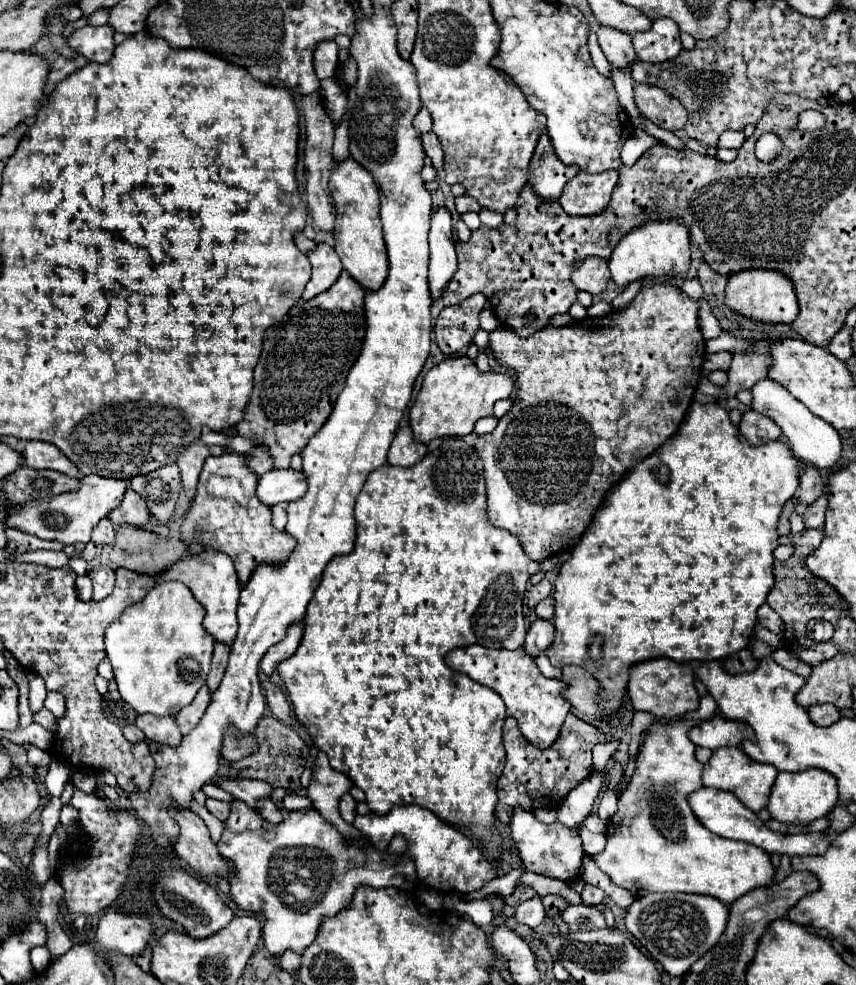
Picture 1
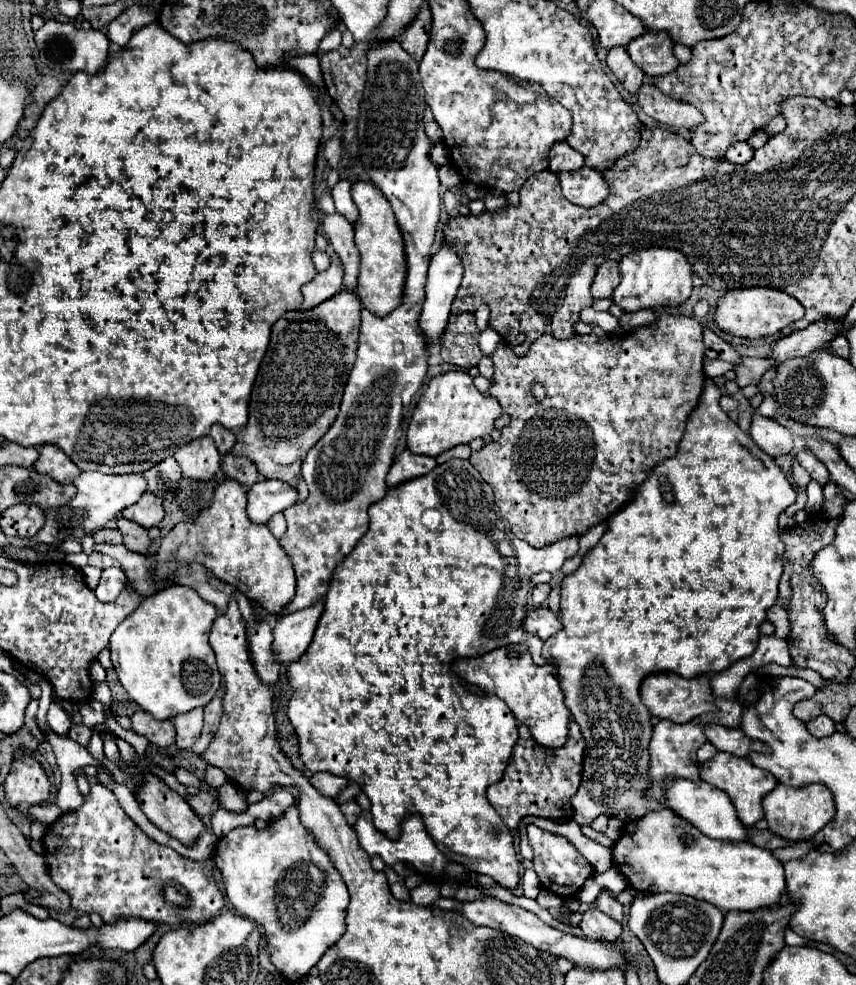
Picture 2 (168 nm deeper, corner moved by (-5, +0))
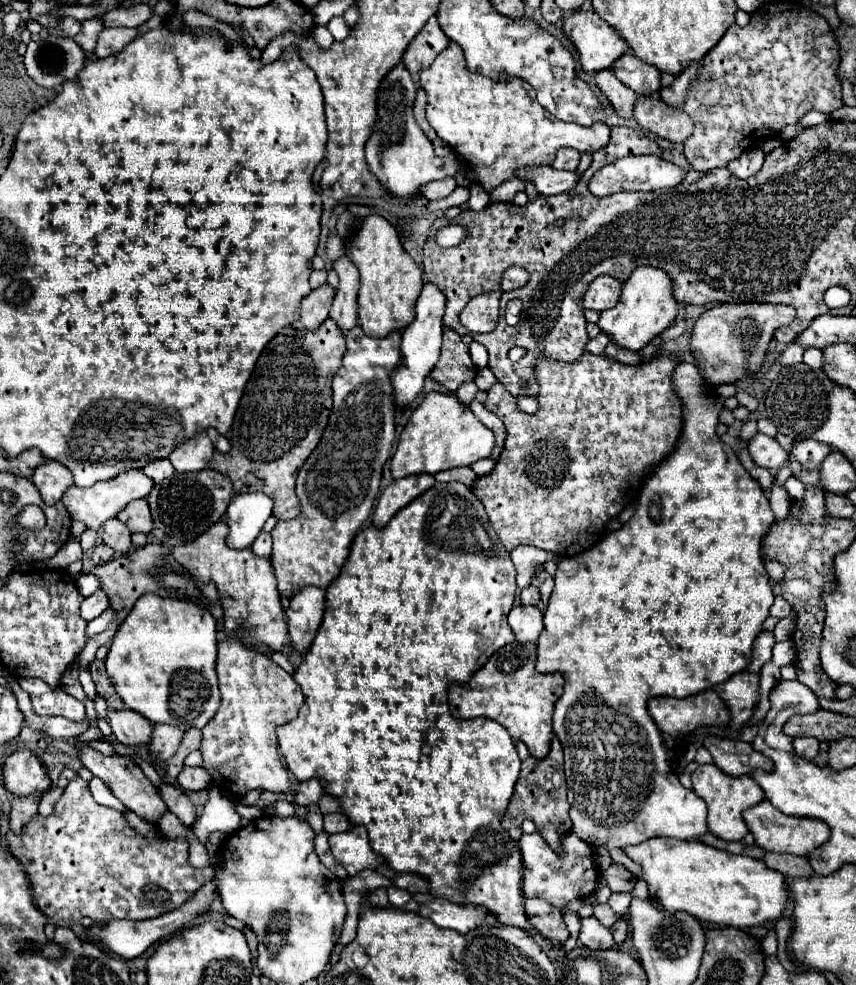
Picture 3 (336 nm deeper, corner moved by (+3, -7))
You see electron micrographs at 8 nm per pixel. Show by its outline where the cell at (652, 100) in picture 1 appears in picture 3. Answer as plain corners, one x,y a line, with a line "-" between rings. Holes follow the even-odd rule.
656,95
636,99
634,119
644,131
668,139
672,143
684,143
694,129
692,119
684,111
666,105

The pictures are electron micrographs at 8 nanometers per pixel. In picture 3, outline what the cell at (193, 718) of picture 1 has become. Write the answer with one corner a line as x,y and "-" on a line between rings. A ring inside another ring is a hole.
154,725
152,741
148,743
148,751
152,755
156,755
160,761
168,761
176,753
182,737
184,737
184,733
178,727

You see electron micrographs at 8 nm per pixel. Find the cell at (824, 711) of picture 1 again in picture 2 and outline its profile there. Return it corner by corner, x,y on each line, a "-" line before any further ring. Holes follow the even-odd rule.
820,714
820,718
814,718
812,722
806,724
810,734
816,736
816,738
824,738
824,736
830,736
834,730
836,730
836,724
826,716
826,714

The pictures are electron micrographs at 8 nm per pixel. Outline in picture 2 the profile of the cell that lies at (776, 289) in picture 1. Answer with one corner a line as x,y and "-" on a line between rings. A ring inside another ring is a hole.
736,288
728,290
720,300
716,308
714,322
734,334
734,336
744,336
744,338
760,338
760,336
770,336
786,328
788,324
800,320
804,316
804,308
796,298
790,294
784,294
776,288

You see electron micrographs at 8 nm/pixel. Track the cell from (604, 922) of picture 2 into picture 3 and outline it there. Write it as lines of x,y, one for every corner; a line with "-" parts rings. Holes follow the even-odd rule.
596,917
582,919
582,929
580,929
578,941
592,951
614,947
614,939
612,939
610,929
606,929

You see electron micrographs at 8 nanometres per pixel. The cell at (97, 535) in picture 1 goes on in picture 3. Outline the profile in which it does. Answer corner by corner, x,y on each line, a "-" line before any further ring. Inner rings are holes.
98,543
98,545
94,547
94,551
92,551
92,561
94,561
94,565
104,565
104,563
108,563
112,557
114,557
114,551
112,551
108,545
104,545
104,543

